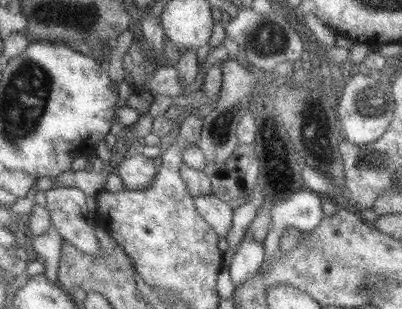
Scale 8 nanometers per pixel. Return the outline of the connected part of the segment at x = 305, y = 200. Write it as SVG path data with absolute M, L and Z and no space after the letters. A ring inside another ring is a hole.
M308 189L293 192L286 200L270 206L269 210L272 228L262 241L263 260L257 270L259 275L265 273L267 266L270 269L269 259L271 256L280 253L279 239L285 229L292 227L306 233L316 228L324 218L319 196Z

